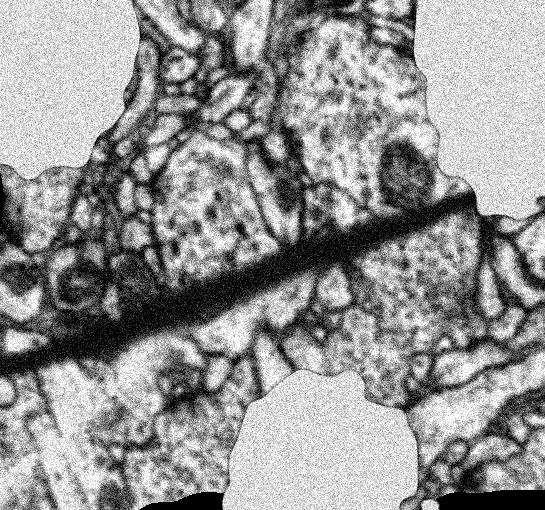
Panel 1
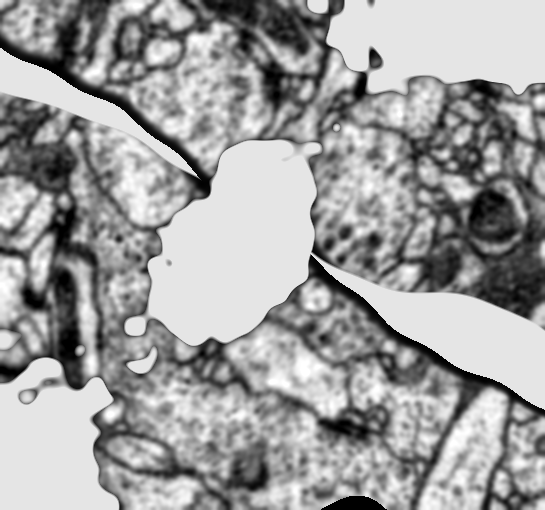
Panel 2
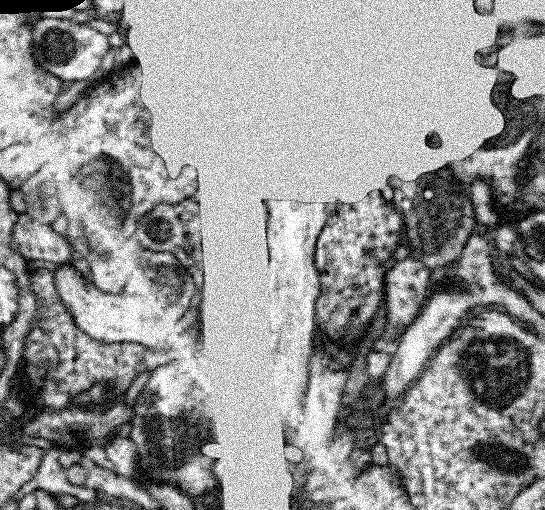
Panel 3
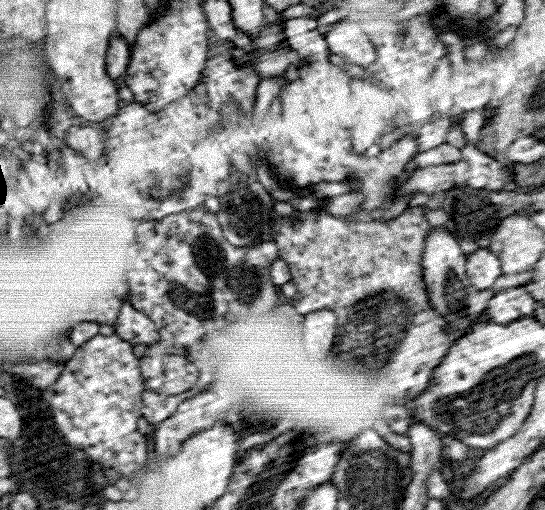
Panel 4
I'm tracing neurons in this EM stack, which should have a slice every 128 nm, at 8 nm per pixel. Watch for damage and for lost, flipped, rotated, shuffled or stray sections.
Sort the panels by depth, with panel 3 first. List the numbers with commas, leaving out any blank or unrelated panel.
3, 1, 2, 4

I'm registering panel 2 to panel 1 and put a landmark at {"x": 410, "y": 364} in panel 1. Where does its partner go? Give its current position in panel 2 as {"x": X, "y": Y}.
{"x": 118, "y": 413}

